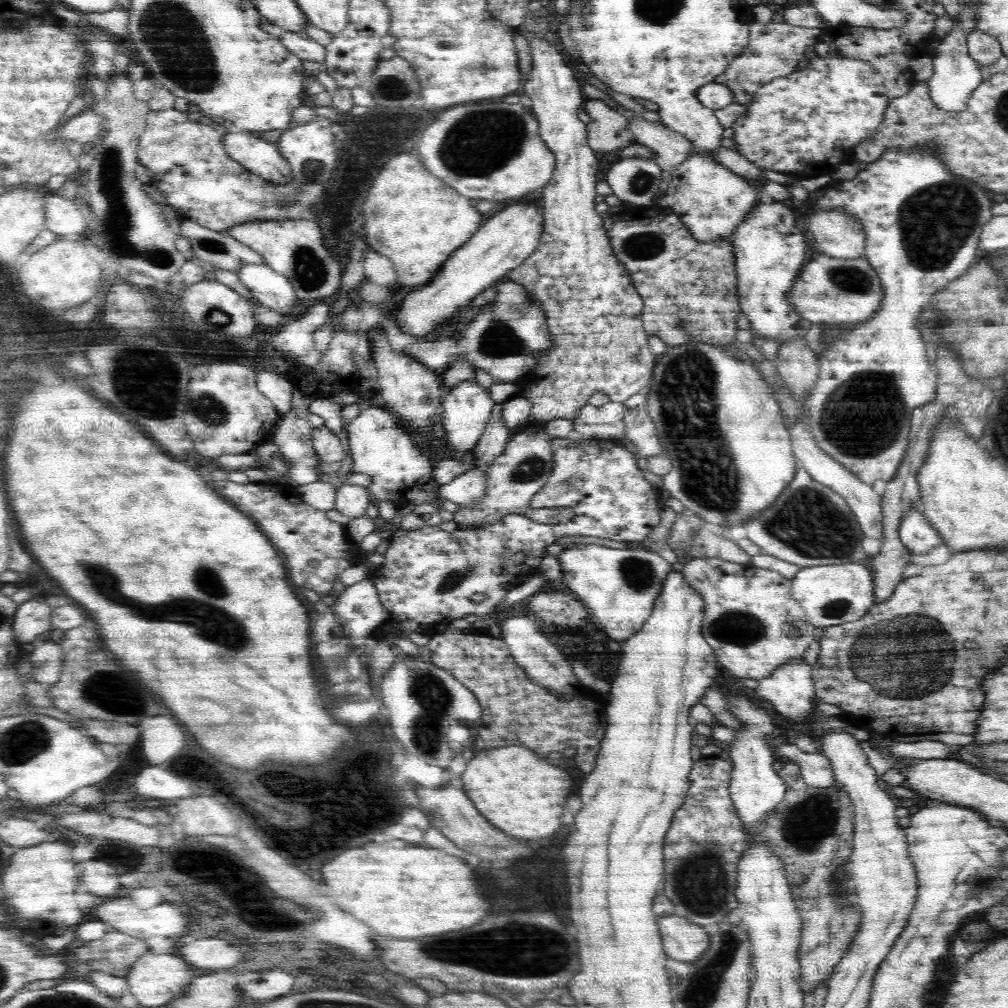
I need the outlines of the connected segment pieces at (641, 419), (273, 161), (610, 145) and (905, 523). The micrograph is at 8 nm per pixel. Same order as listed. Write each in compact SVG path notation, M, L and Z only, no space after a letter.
M647 406L627 408L624 416L625 436L629 438L645 457L663 454L662 443L658 438L655 422L648 417Z
M230 132L223 138L223 149L232 160L265 181L283 185L290 180L289 162L280 154L278 145L271 145L248 132Z
M587 99L583 108L586 114L592 117L592 121L587 124L587 141L595 154L610 154L636 143L635 136L629 129L626 117L610 108L605 102Z
M906 509L901 518L899 539L912 554L928 554L932 548L943 543L940 533L926 521L924 513L916 509Z

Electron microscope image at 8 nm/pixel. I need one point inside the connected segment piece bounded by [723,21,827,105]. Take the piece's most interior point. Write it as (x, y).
(774, 50)

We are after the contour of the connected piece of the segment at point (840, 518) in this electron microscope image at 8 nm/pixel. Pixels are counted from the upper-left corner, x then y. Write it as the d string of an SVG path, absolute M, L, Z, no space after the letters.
M797 464L796 474L792 477L788 486L776 497L776 500L761 510L756 516L745 520L741 525L746 530L746 538L760 547L764 554L770 554L776 558L781 558L790 564L796 564L801 568L808 566L824 566L844 564L845 557L852 556L850 560L858 563L864 558L864 552L856 552L853 549L862 544L864 537L855 514L848 506L846 500L829 486L814 480L802 465Z

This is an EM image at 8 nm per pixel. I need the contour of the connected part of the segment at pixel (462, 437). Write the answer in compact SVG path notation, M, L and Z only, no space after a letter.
M476 379L462 381L445 391L441 423L446 435L445 442L447 442L444 445L450 456L456 457L455 453L449 451L448 448L458 452L461 456L472 452L474 446L484 434L486 424L490 422L495 405L496 402L490 397L490 391L478 385Z

